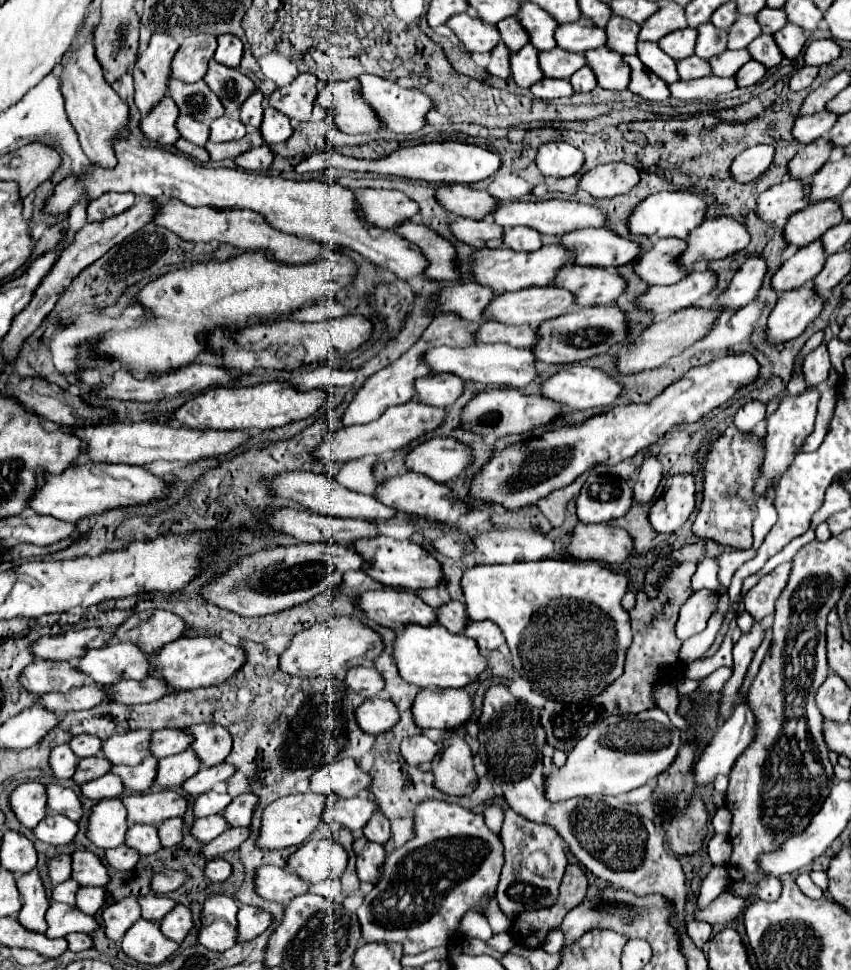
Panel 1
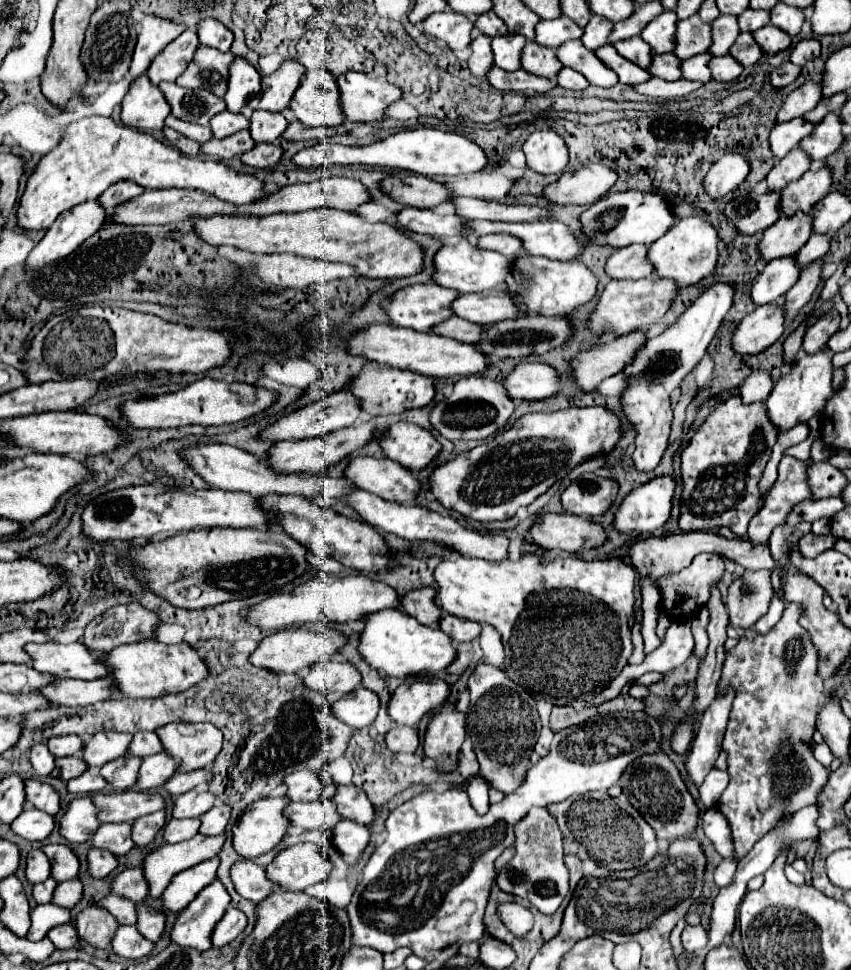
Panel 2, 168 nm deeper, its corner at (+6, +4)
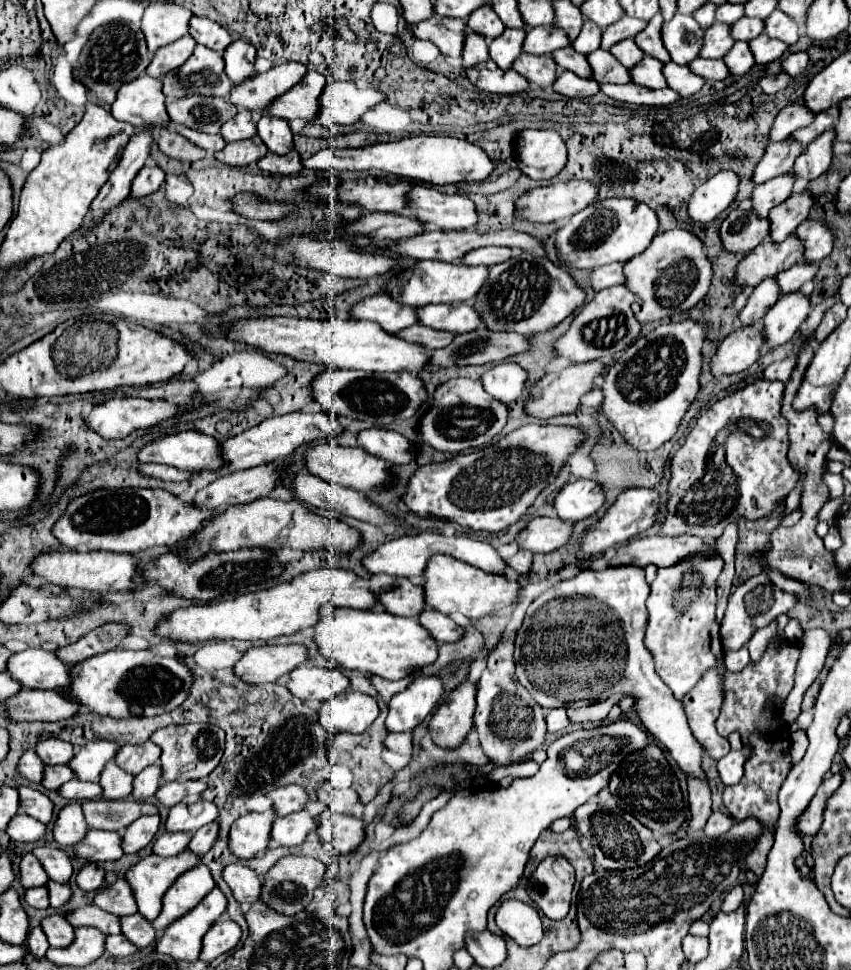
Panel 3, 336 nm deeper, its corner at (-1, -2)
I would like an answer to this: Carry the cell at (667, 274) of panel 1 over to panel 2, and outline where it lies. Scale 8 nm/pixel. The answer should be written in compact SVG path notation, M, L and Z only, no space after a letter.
M629 245L615 249L605 263L605 273L611 279L643 279L651 277L651 265L643 259L645 245Z

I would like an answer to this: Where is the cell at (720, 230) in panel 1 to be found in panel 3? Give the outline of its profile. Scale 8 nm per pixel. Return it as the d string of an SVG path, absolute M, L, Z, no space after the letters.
M672 229L658 233L644 253L624 263L624 273L628 279L626 287L642 299L642 303L632 305L640 323L688 311L708 293L714 275L702 239L694 237L694 233L688 229Z

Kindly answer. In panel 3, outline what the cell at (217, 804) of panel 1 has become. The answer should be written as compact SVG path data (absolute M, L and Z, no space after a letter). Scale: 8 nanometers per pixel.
M194 801L194 803L178 803L170 809L166 819L168 831L188 831L194 833L196 829L204 827L206 823L218 817L218 807L210 801Z

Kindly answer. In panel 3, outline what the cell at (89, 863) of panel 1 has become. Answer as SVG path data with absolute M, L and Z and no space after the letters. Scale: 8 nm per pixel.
M36 847L32 853L38 857L52 881L68 883L68 879L72 877L72 863L66 851L54 847Z

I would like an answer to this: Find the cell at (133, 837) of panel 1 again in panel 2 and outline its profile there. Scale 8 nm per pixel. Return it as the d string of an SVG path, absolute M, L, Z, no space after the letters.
M107 823L101 825L99 831L91 837L91 845L97 849L105 849L113 855L125 855L135 847L131 843L131 825L129 823Z

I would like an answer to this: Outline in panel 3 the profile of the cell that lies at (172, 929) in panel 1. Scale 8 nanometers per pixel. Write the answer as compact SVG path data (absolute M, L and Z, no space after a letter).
M140 913L120 917L122 935L126 935L138 949L144 949L156 941L156 929Z

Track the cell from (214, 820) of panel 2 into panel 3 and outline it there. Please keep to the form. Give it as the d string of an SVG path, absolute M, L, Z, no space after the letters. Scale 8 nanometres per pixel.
M212 821L210 825L204 825L202 829L198 829L192 835L192 841L190 841L188 849L198 853L198 855L204 855L206 851L212 849L212 845L216 843L216 837L218 837L218 821Z

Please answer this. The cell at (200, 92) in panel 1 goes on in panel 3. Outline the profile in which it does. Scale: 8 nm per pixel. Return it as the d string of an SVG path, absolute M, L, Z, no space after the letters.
M190 95L178 101L172 101L168 107L172 125L186 125L202 133L220 133L220 127L236 115L236 107L218 97Z

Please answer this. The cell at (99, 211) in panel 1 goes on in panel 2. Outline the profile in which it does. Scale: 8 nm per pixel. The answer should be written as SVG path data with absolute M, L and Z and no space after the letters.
M117 181L99 197L99 201L103 201L103 207L111 211L113 207L117 207L125 201L131 201L131 199L139 197L141 193L145 193L143 185L131 183L131 181Z

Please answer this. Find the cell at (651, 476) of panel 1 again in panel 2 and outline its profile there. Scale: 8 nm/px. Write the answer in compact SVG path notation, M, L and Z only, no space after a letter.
M717 283L709 287L703 295L699 295L693 305L667 329L657 335L649 337L643 347L633 355L633 361L623 367L623 375L627 377L629 385L621 393L621 413L633 425L635 437L635 467L643 471L651 471L659 465L663 451L667 449L667 441L671 435L673 423L673 401L671 393L681 385L687 373L703 359L707 345L715 337L723 317L733 305L733 291L725 283Z

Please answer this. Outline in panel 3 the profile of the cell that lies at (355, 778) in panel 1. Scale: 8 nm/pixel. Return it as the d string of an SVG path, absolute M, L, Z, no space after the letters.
M286 785L286 787L278 787L274 791L268 793L268 797L272 797L274 801L274 809L280 817L288 815L288 813L296 813L302 811L304 805L308 803L308 793L302 785Z

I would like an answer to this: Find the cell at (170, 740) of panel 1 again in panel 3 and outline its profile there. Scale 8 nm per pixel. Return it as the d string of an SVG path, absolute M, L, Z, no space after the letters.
M146 741L142 745L124 745L118 753L116 753L116 763L118 767L122 767L126 773L136 775L138 771L146 769L148 765L158 763L162 749L158 749L158 745L154 745L152 741Z

